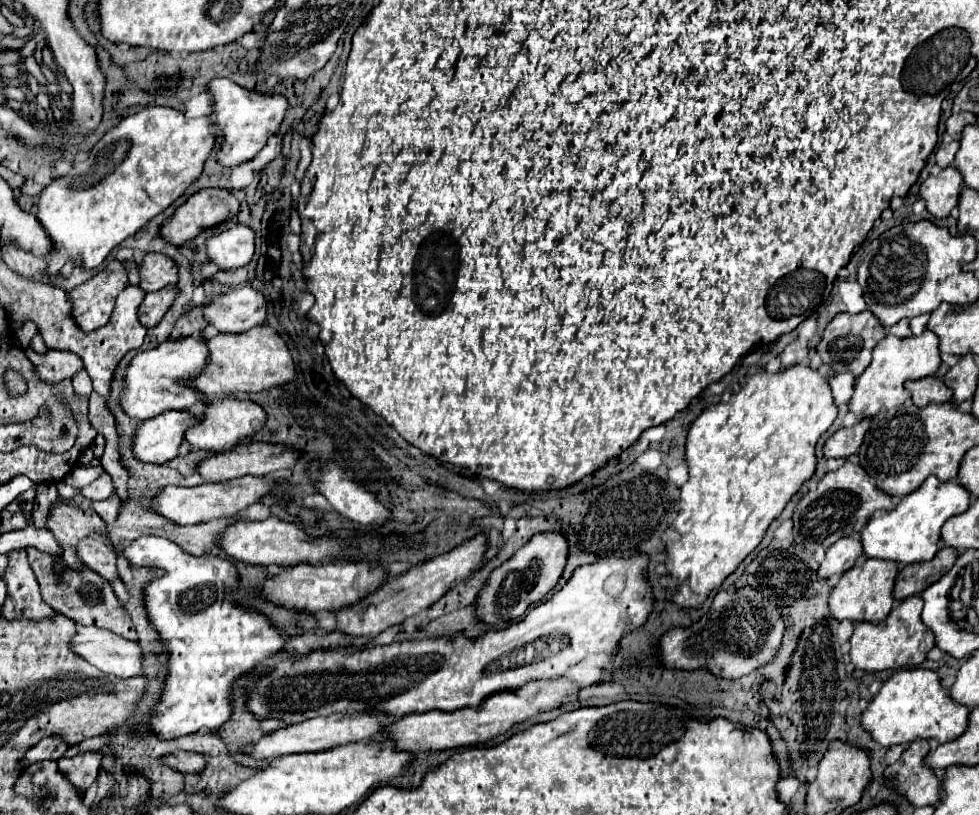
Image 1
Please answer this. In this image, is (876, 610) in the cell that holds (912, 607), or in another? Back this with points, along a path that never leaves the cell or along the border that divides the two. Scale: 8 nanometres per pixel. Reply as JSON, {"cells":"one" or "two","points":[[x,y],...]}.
{"cells":"two","points":[[856,622],[869,621],[872,623],[879,623],[890,614],[890,611],[893,609],[893,606],[895,606],[897,602]]}

